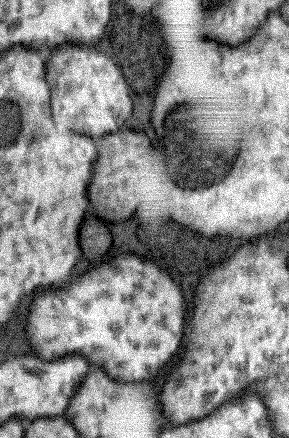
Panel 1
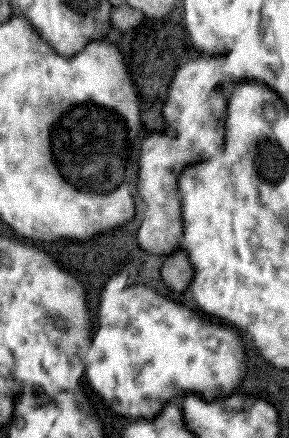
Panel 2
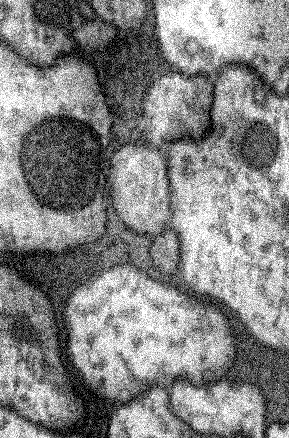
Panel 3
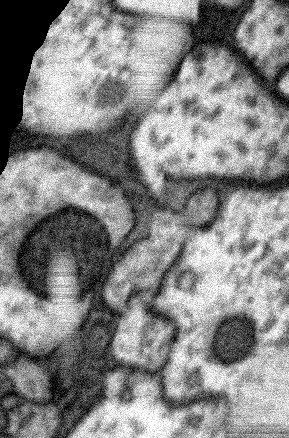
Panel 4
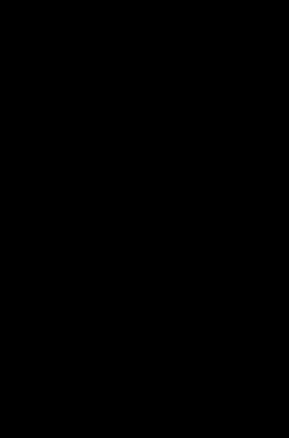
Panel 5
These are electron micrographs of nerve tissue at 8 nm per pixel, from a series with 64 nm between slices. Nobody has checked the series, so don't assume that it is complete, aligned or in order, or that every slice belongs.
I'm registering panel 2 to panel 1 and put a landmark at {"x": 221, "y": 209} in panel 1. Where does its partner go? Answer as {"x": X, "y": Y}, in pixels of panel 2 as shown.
{"x": 68, "y": 212}

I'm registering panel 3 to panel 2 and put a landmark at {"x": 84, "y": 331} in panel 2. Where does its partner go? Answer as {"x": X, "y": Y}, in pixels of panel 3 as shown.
{"x": 57, "y": 345}

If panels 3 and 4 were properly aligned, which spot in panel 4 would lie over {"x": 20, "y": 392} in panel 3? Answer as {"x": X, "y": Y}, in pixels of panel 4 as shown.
{"x": 140, "y": 37}

